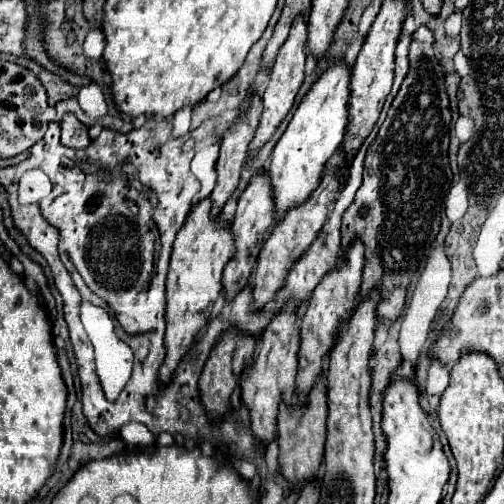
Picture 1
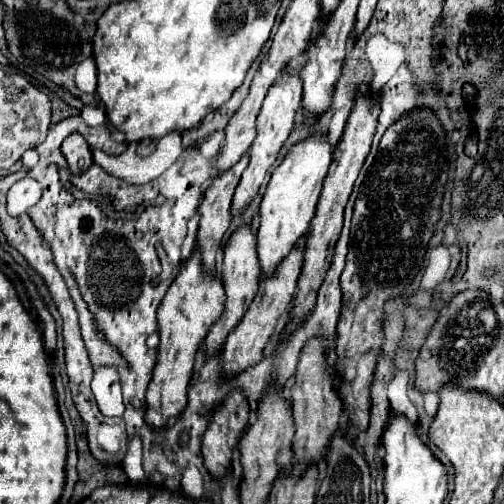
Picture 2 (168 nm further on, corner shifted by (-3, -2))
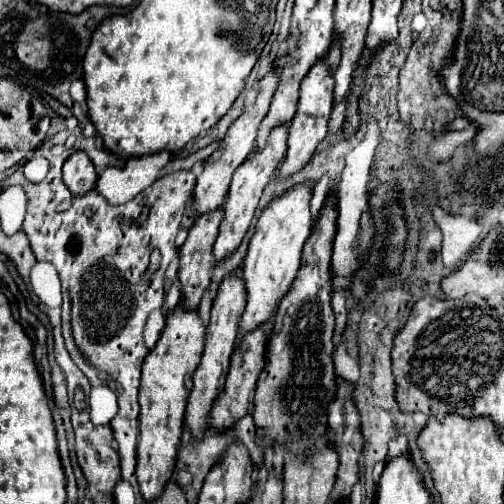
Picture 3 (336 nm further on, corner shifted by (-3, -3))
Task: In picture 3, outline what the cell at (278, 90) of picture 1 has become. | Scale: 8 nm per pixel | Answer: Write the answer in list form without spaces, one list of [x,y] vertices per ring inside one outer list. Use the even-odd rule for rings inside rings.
[[[287,123],[275,125],[275,129],[271,129],[271,133],[269,133],[267,145],[263,149],[253,151],[251,157],[245,159],[243,165],[235,171],[229,193],[227,193],[227,201],[225,201],[225,217],[221,221],[219,237],[217,237],[215,245],[213,245],[213,251],[215,251],[217,259],[223,259],[225,255],[233,253],[239,247],[239,243],[243,241],[243,237],[245,237],[245,233],[249,229],[249,223],[251,223],[251,219],[255,215],[255,209],[257,209],[259,197],[263,193],[263,187],[267,185],[271,173],[279,167],[285,151],[287,151]]]

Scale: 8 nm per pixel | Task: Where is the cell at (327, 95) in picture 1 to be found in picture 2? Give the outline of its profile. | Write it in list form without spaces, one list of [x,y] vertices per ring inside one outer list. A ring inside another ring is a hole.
[[[327,136],[309,138],[291,148],[279,168],[275,168],[267,190],[261,200],[259,232],[257,232],[257,256],[261,266],[261,278],[273,276],[277,266],[289,256],[297,242],[307,234],[315,216],[315,206],[323,188],[325,174],[333,160],[333,148]]]

